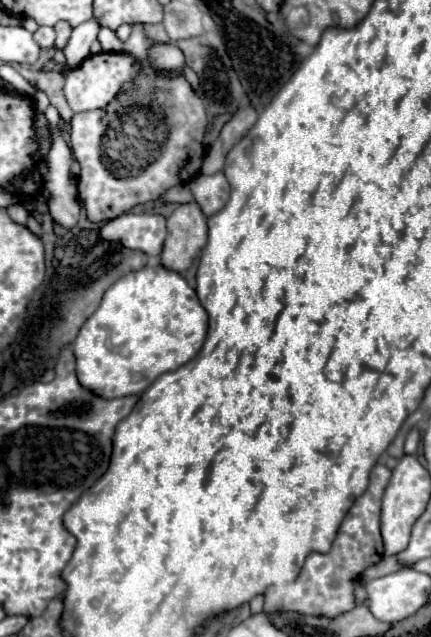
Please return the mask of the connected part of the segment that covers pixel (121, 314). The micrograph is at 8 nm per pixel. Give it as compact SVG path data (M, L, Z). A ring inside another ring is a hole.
M144 265L120 277L104 295L98 311L84 323L72 349L76 351L76 375L84 387L104 395L104 399L116 399L124 395L142 393L156 377L174 371L198 355L208 331L208 313L200 305L196 291L186 279L164 265Z

